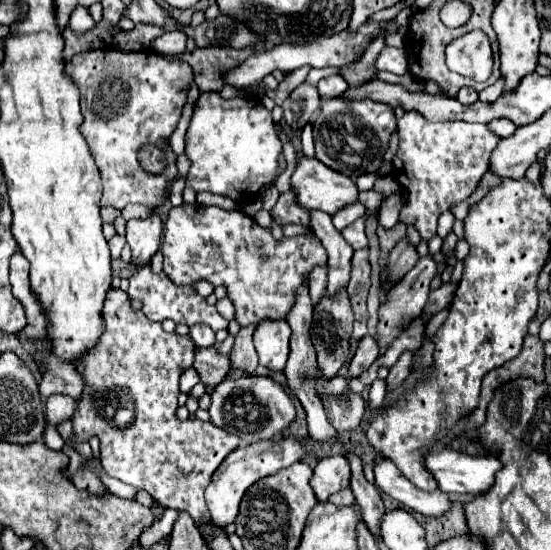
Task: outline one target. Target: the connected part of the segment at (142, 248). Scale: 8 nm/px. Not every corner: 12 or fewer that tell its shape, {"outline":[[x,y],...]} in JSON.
{"outline":[[162,216],[128,220],[132,262],[148,264],[162,236]]}

